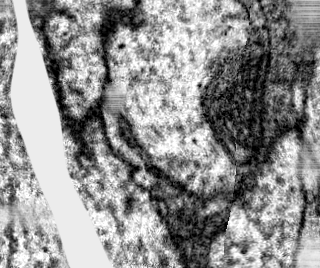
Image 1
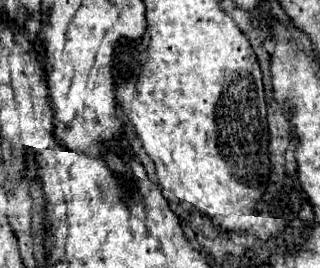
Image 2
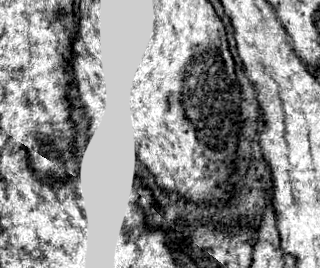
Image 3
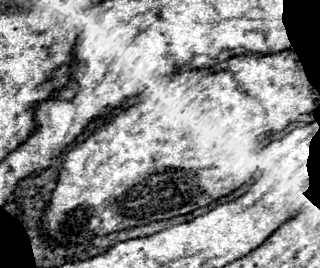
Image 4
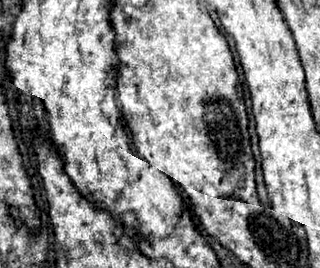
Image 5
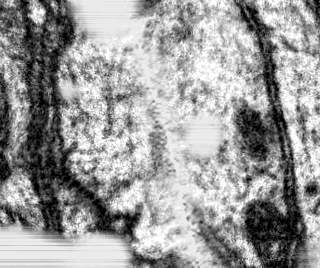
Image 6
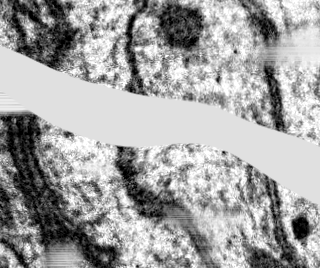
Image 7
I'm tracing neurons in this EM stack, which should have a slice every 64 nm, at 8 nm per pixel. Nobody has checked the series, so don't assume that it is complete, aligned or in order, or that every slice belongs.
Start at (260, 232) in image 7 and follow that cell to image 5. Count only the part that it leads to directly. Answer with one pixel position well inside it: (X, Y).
(181, 95)

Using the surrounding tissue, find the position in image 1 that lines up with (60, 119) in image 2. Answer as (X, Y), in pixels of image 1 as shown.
(63, 105)

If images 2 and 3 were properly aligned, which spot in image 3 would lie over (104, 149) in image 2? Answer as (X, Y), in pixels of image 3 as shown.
(32, 112)

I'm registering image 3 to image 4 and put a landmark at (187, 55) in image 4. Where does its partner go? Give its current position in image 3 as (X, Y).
(66, 43)

